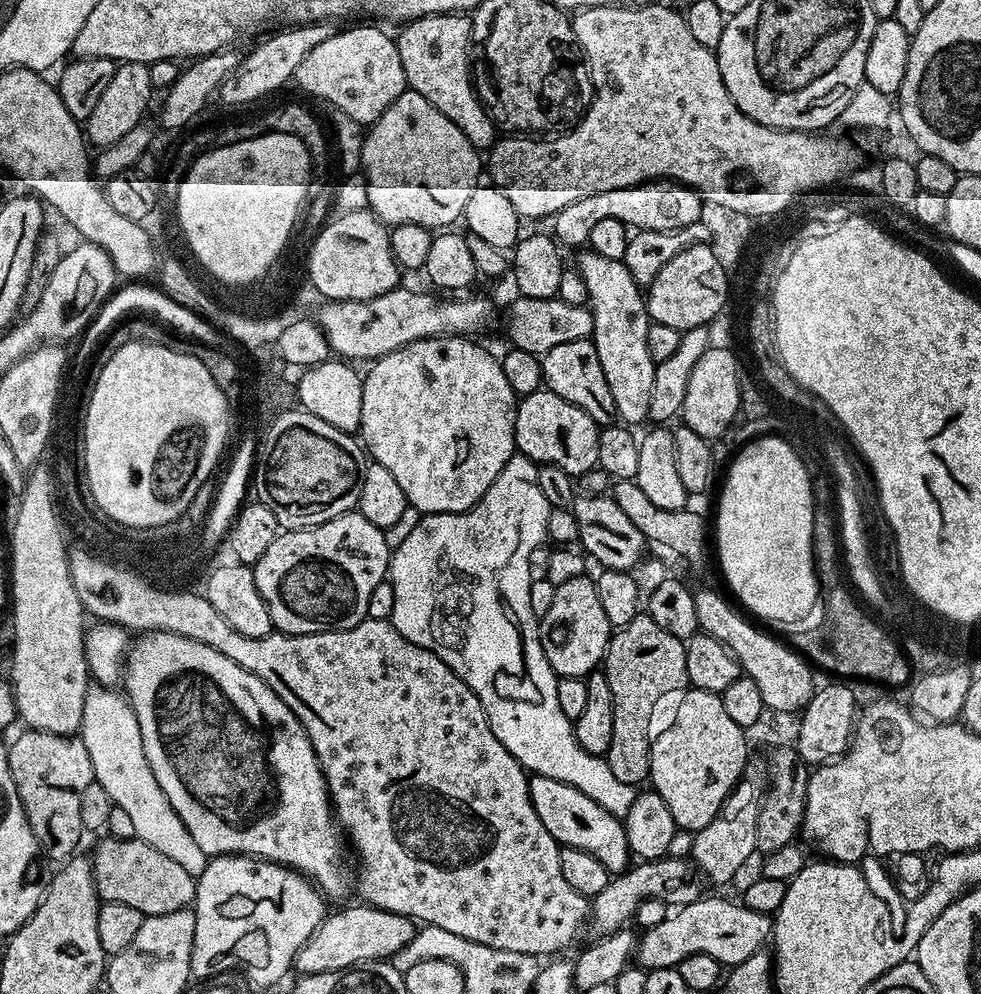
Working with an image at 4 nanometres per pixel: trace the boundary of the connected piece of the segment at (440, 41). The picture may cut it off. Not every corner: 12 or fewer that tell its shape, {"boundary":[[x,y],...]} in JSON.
{"boundary":[[471,19],[409,20],[395,37],[407,87],[478,150],[498,129],[468,73]]}

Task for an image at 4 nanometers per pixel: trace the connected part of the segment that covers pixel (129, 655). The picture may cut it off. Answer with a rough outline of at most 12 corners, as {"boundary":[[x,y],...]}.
{"boundary":[[145,632],[122,692],[209,858],[350,892],[314,746],[262,678]]}

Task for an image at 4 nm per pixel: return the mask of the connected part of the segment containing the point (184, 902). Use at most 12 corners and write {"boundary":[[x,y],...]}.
{"boundary":[[137,839],[90,852],[96,894],[143,916],[196,898],[178,862]]}

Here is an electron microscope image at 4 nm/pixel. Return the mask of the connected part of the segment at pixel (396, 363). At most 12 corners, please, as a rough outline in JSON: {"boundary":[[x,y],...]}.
{"boundary":[[462,336],[381,356],[362,443],[417,513],[473,508],[518,397]]}

